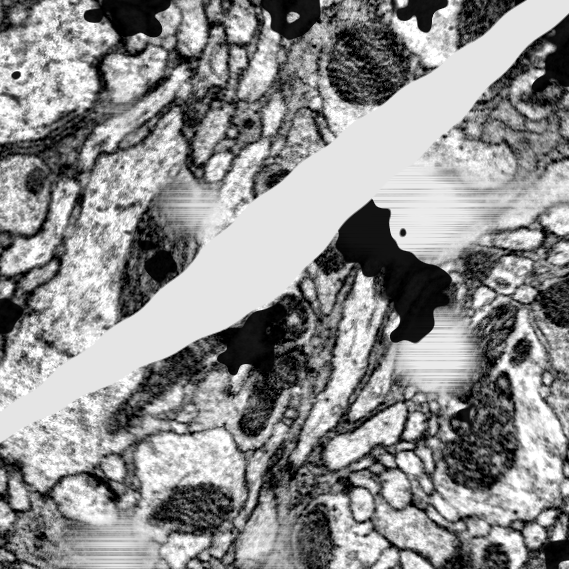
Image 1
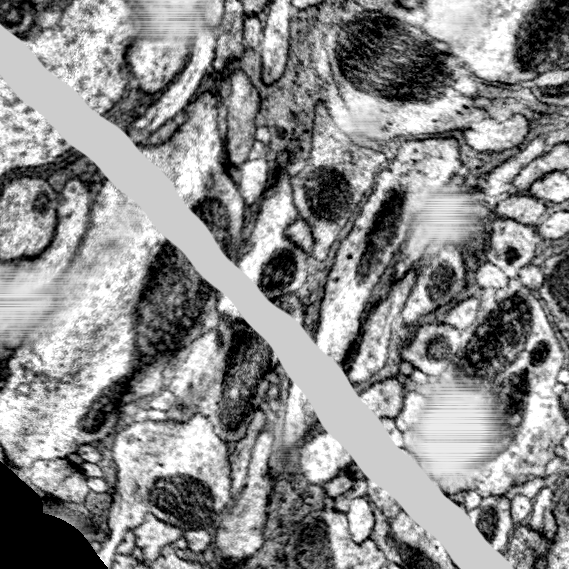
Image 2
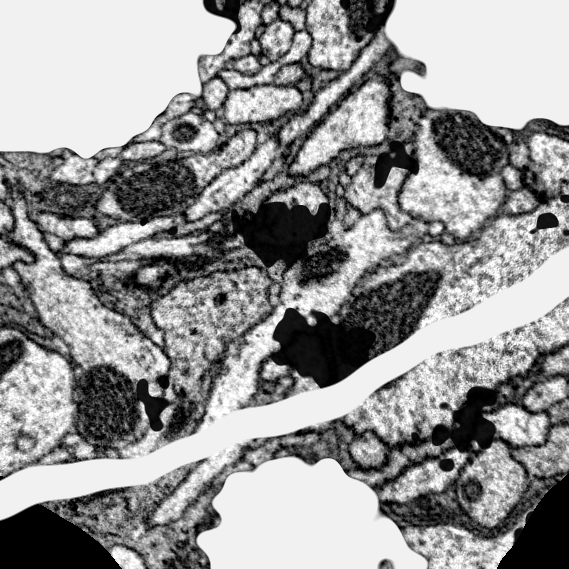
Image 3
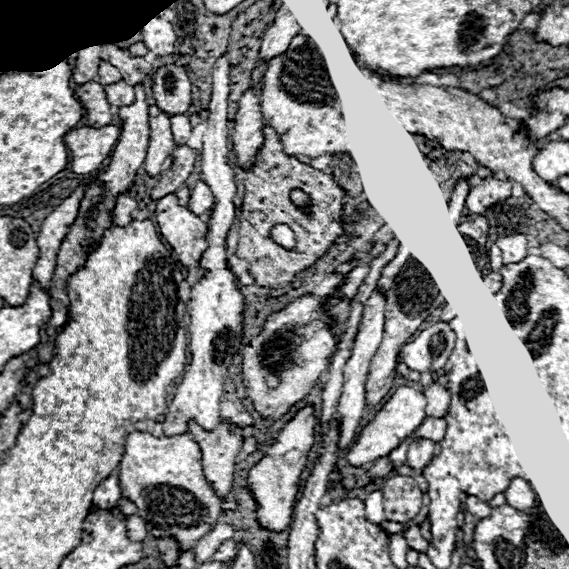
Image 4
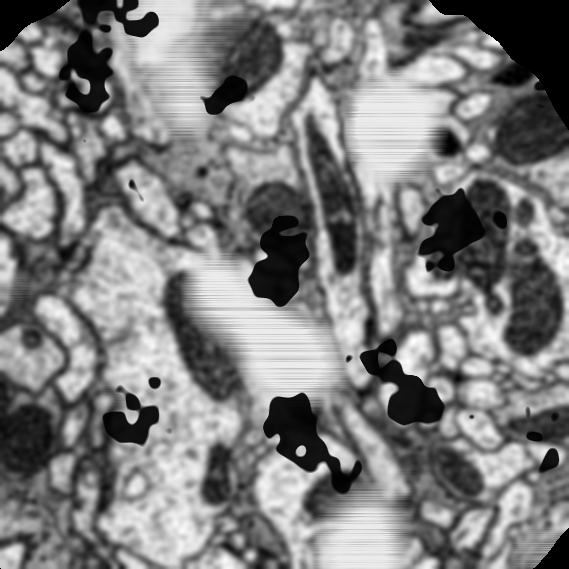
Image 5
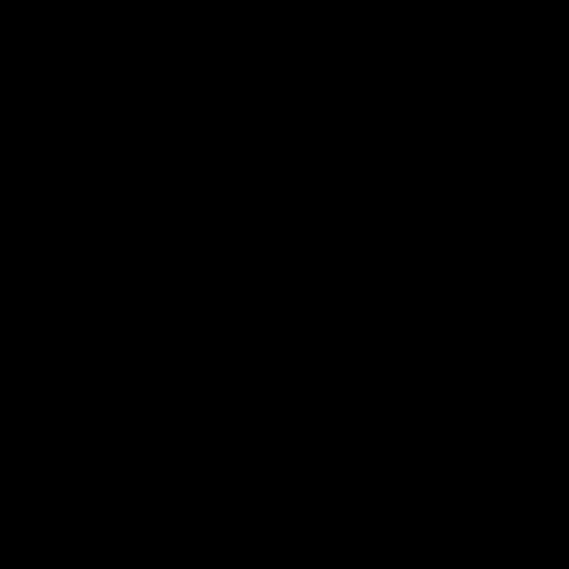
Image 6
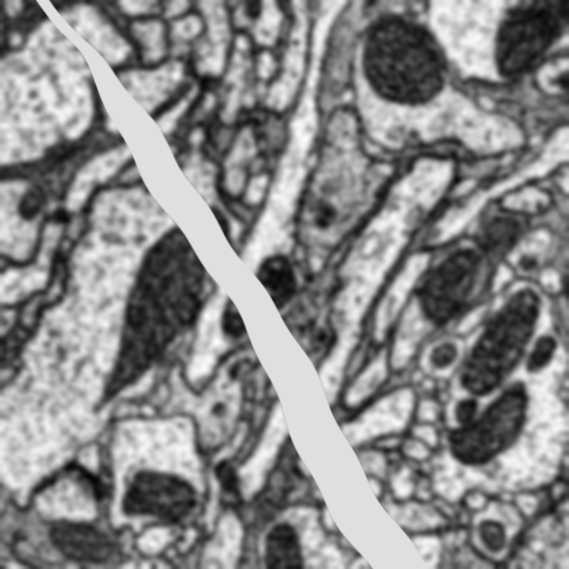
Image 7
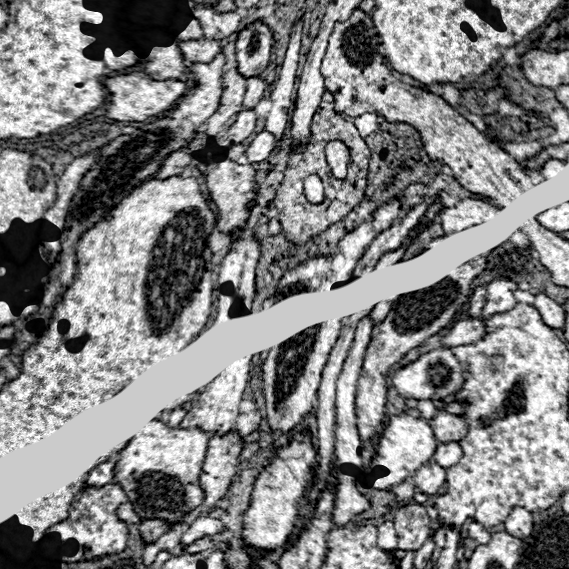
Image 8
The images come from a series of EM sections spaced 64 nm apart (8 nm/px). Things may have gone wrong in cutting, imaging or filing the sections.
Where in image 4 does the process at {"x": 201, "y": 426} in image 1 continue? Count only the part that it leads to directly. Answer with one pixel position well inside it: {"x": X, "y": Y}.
{"x": 220, "y": 446}

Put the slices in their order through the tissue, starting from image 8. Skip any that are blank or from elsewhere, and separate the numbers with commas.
8, 4, 3, 7, 1, 2, 5

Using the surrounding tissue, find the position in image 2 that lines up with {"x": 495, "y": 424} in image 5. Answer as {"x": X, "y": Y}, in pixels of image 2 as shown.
{"x": 378, "y": 526}

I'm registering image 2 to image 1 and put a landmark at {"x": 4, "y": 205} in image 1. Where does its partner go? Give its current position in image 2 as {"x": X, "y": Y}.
{"x": 8, "y": 230}

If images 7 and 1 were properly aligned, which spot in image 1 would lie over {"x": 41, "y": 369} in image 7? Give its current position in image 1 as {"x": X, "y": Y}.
{"x": 27, "y": 354}

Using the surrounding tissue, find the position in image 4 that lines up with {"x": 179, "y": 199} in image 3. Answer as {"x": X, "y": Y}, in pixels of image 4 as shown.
{"x": 400, "y": 286}

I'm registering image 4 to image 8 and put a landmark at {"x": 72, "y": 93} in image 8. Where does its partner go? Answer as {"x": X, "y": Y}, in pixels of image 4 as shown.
{"x": 46, "y": 158}

